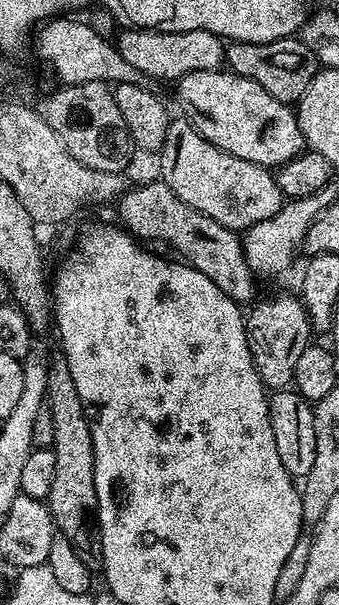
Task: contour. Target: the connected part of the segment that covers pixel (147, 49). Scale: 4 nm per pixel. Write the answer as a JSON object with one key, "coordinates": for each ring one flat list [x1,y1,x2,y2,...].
{"coordinates":[[124,28,119,31,120,39,114,45,120,50,126,64,138,68,145,79,166,78,170,82,179,80,190,72,210,72,219,70,226,62,226,42,216,34,205,30,194,32,162,32,161,30,133,30]]}

